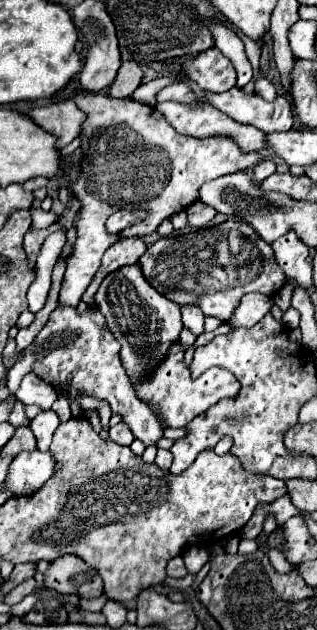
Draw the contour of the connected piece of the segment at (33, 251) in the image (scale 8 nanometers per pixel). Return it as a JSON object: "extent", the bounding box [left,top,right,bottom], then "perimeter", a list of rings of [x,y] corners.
{"extent":[25,222,65,268],"perimeter":[[[55,222],[51,224],[49,228],[45,230],[29,230],[25,234],[25,254],[27,254],[27,262],[29,262],[29,268],[35,266],[35,260],[39,256],[39,250],[41,250],[41,244],[43,240],[51,234],[51,232],[57,232],[57,230],[65,230],[65,226],[61,222]]]}

